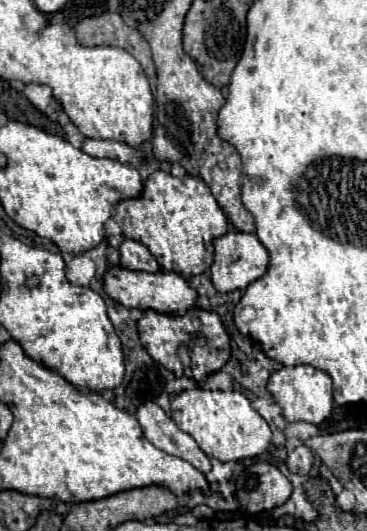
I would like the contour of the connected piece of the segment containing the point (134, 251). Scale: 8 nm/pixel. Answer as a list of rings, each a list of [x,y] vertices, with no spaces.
[[[124,239],[124,243],[120,245],[120,265],[132,271],[146,271],[146,273],[160,271],[160,265],[150,255],[150,251],[134,239]]]

